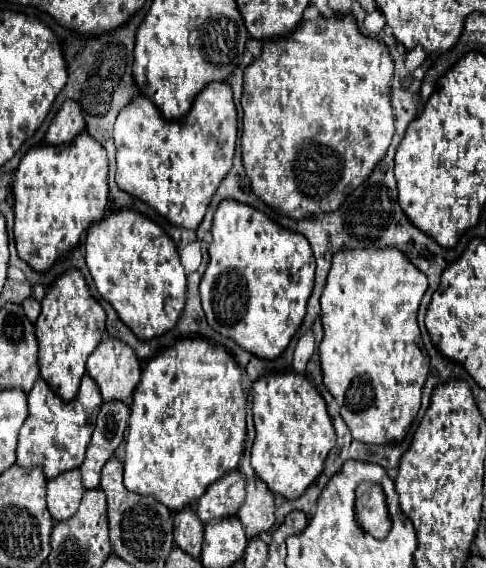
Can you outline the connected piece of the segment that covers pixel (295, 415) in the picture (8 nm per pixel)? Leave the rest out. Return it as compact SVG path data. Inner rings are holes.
M295 371L263 375L253 383L255 441L251 465L261 481L285 499L299 497L323 471L323 463L335 445L335 429L327 413L325 399L317 387Z

